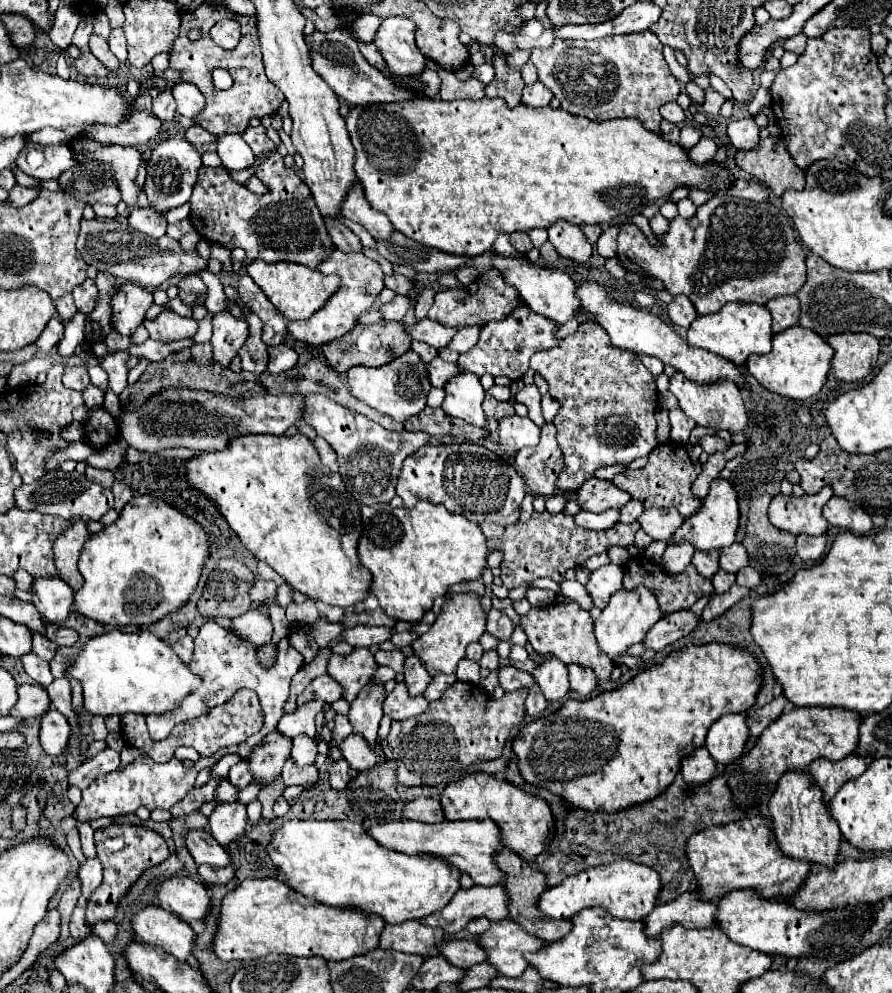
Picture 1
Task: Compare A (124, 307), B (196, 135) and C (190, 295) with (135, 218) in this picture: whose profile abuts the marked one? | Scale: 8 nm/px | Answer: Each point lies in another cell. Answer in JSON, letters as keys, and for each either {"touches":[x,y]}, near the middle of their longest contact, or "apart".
{"A":"apart","B":"apart","C":"apart"}

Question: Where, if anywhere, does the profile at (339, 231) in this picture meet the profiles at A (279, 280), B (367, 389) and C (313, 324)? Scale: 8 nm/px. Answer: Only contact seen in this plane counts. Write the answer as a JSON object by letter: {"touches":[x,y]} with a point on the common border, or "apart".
{"A":"apart","B":"apart","C":{"touches":[346,251]}}

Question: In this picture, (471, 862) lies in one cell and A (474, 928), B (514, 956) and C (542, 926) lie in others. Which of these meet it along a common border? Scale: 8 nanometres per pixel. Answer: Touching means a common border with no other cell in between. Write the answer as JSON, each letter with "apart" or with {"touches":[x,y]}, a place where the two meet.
{"A":"apart","B":"apart","C":{"touches":[498,867]}}

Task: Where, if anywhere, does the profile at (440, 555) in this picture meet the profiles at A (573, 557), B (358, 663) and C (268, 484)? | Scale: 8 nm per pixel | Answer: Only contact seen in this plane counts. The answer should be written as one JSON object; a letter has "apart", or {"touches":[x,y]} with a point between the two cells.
{"A":{"touches":[487,546]},"B":"apart","C":{"touches":[357,551]}}

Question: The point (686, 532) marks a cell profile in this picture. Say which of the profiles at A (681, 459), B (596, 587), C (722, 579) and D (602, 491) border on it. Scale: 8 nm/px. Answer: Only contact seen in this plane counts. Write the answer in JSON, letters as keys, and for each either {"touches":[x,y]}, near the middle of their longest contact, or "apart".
{"A":{"touches":[696,511]},"B":"apart","C":"apart","D":"apart"}

